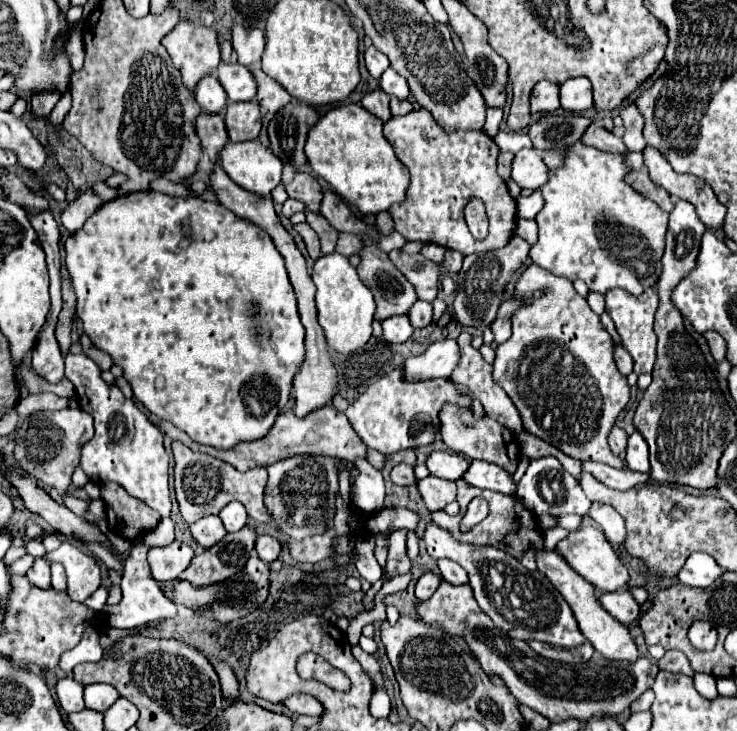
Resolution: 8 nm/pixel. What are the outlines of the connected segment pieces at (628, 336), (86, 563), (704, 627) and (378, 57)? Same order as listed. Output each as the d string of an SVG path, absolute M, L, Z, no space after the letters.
M611 288L605 294L605 310L611 316L611 320L615 322L615 328L621 336L621 344L627 348L627 352L631 354L633 362L635 362L635 372L651 372L653 364L655 364L655 346L657 346L657 336L653 332L653 316L657 312L657 292L655 290L645 290L641 296L633 296L629 292L625 292L623 288Z
M65 541L57 550L49 552L47 558L49 558L49 562L61 562L65 566L65 570L67 570L67 592L69 592L71 600L83 602L85 598L89 598L101 586L101 568L99 568L99 564L95 562L95 558L87 556L85 552L77 548L76 544Z
M695 620L689 628L689 640L697 650L713 650L717 642L717 632L709 622Z
M369 46L365 50L365 66L367 66L369 74L377 80L389 68L389 60L375 46Z

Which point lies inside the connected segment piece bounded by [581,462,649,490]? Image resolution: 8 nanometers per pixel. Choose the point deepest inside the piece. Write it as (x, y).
(617, 479)

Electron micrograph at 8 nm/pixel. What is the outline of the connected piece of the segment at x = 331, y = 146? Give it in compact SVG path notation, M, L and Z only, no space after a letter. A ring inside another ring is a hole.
M375 88L359 104L341 104L329 110L311 130L309 140L305 142L305 154L311 168L325 178L331 188L345 198L347 204L359 208L363 214L379 214L391 204L405 200L409 188L409 170L399 162L393 152L393 146L385 140L381 128L383 122L391 118L389 96ZM369 110L369 112L367 112ZM381 118L381 120L377 120Z

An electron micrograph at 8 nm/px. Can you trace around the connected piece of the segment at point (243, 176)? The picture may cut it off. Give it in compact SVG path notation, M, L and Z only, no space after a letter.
M259 140L227 142L219 152L219 164L233 182L259 196L269 196L281 182L283 162Z

